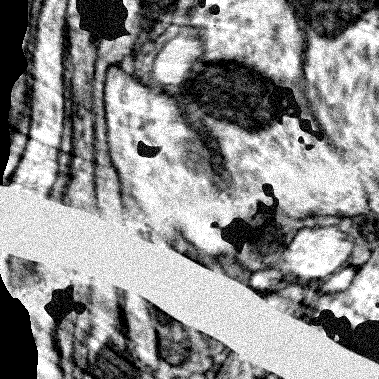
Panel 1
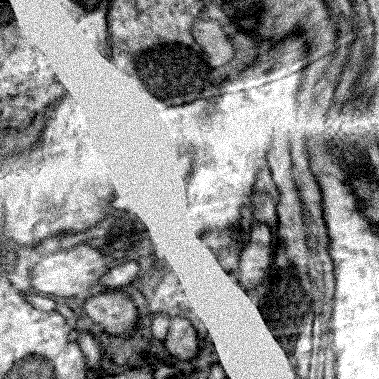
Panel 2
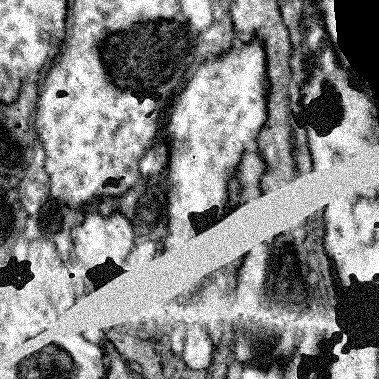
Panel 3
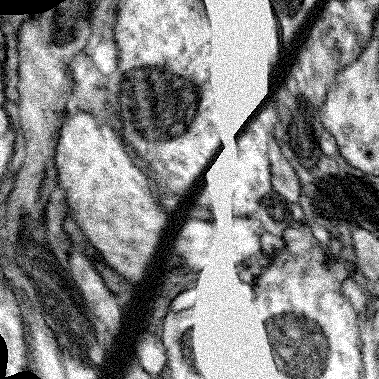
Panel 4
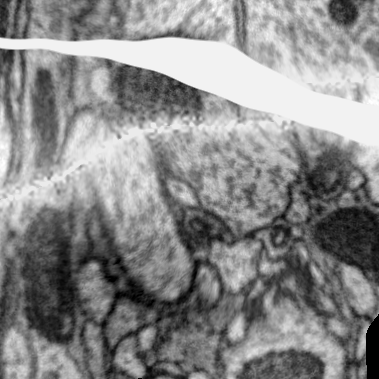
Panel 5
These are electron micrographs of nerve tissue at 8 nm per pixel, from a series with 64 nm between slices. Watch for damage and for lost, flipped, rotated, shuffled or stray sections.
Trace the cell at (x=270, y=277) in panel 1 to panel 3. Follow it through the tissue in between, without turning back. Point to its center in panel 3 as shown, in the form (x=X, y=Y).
(x=142, y=255)

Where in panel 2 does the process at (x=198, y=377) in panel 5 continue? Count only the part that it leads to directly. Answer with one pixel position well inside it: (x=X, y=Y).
(x=88, y=346)

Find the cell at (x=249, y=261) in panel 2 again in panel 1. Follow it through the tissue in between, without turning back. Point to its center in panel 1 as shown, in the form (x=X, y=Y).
(x=141, y=334)

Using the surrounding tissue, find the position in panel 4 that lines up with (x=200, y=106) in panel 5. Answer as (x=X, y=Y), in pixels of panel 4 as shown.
(x=201, y=96)

